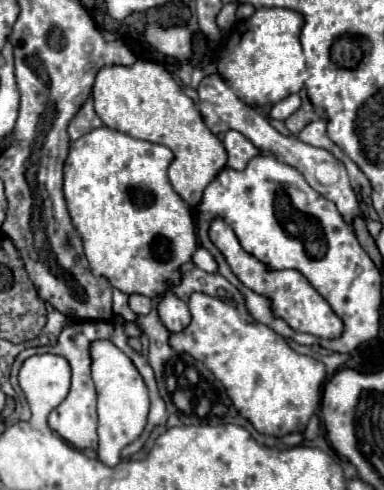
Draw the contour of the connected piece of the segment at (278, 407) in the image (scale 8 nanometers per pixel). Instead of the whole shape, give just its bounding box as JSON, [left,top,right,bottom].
[168,293,326,437]

